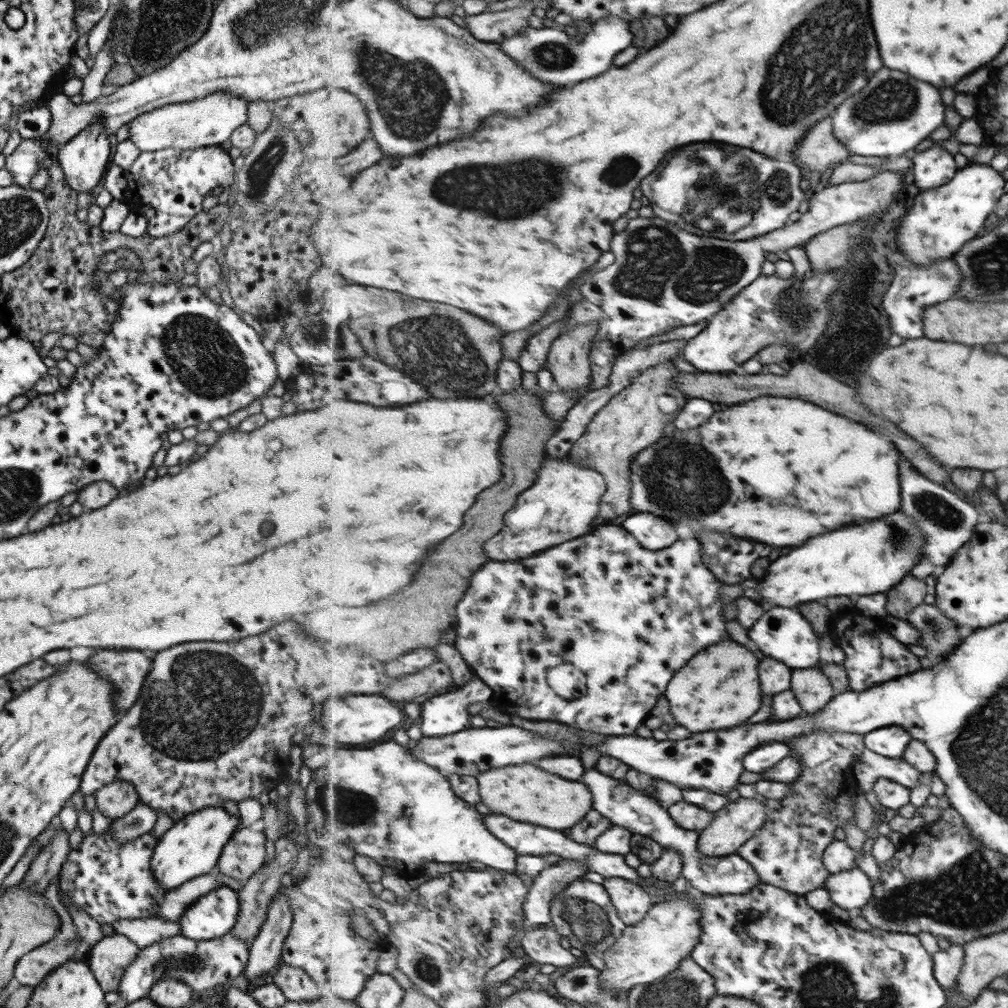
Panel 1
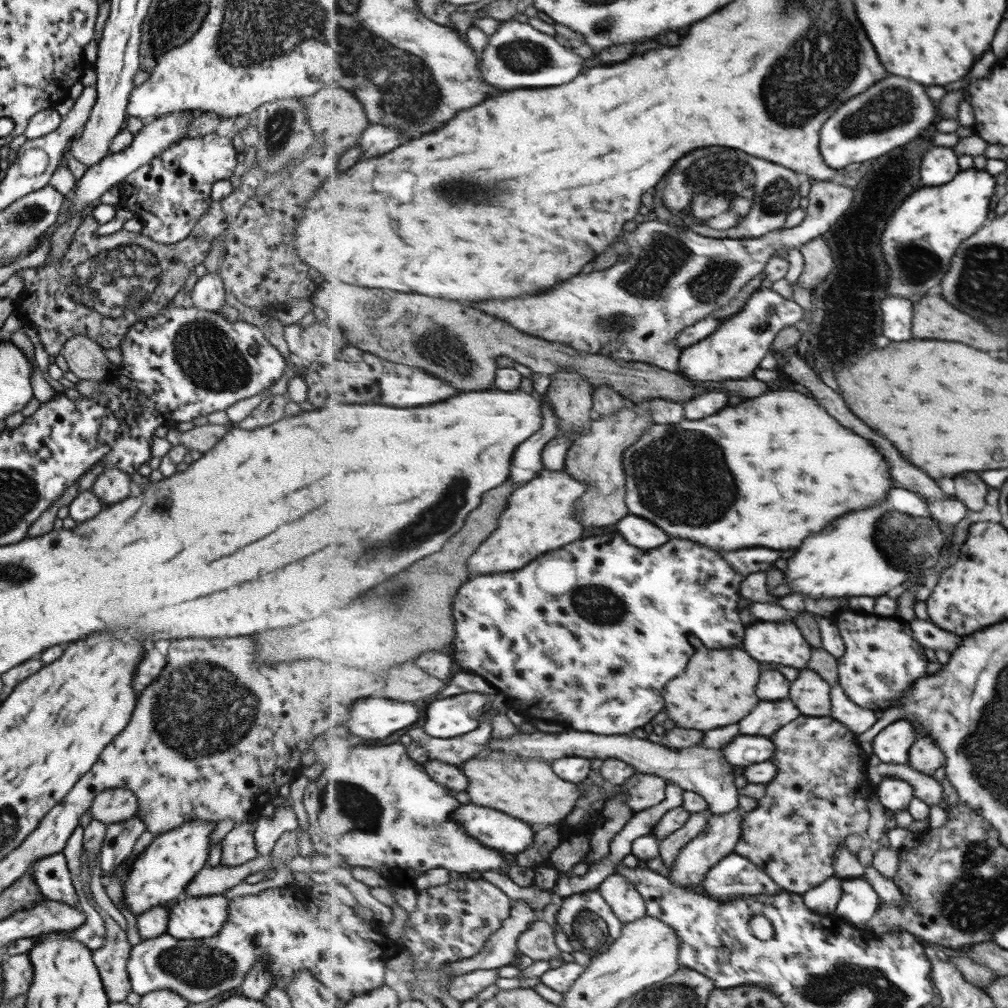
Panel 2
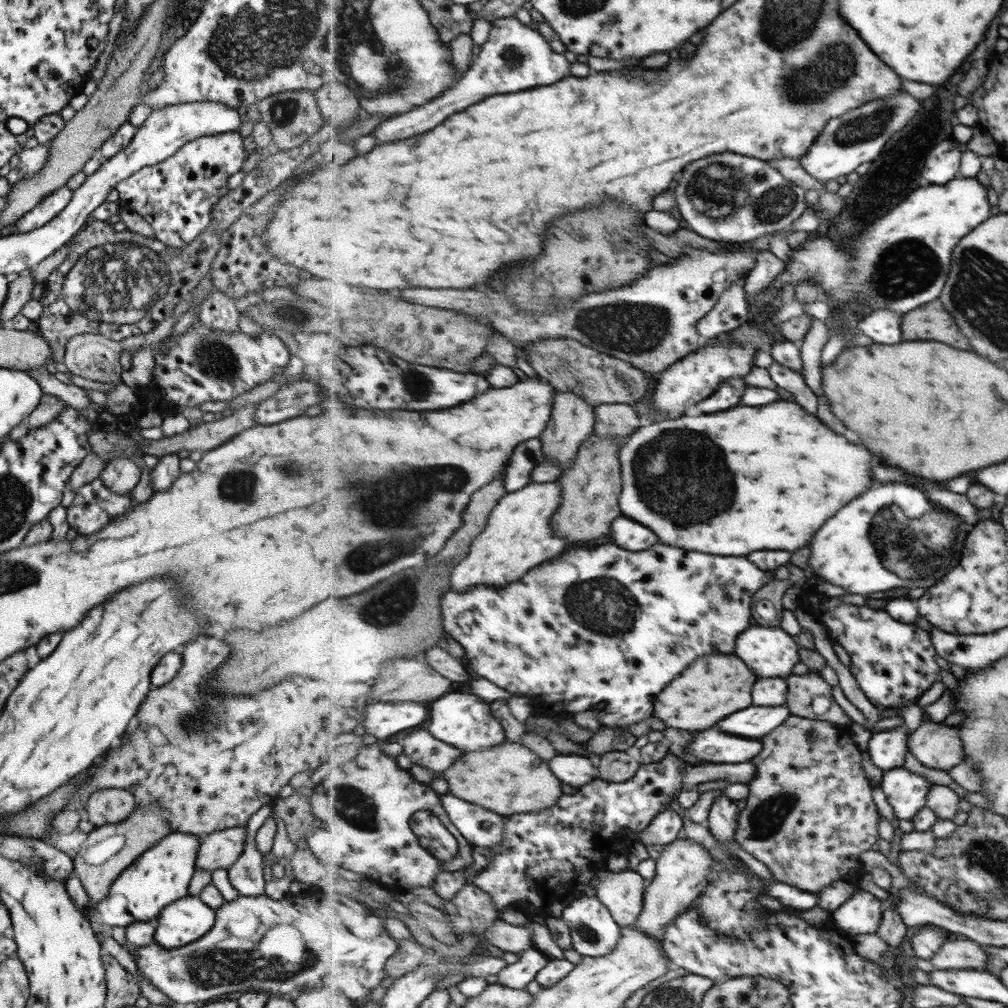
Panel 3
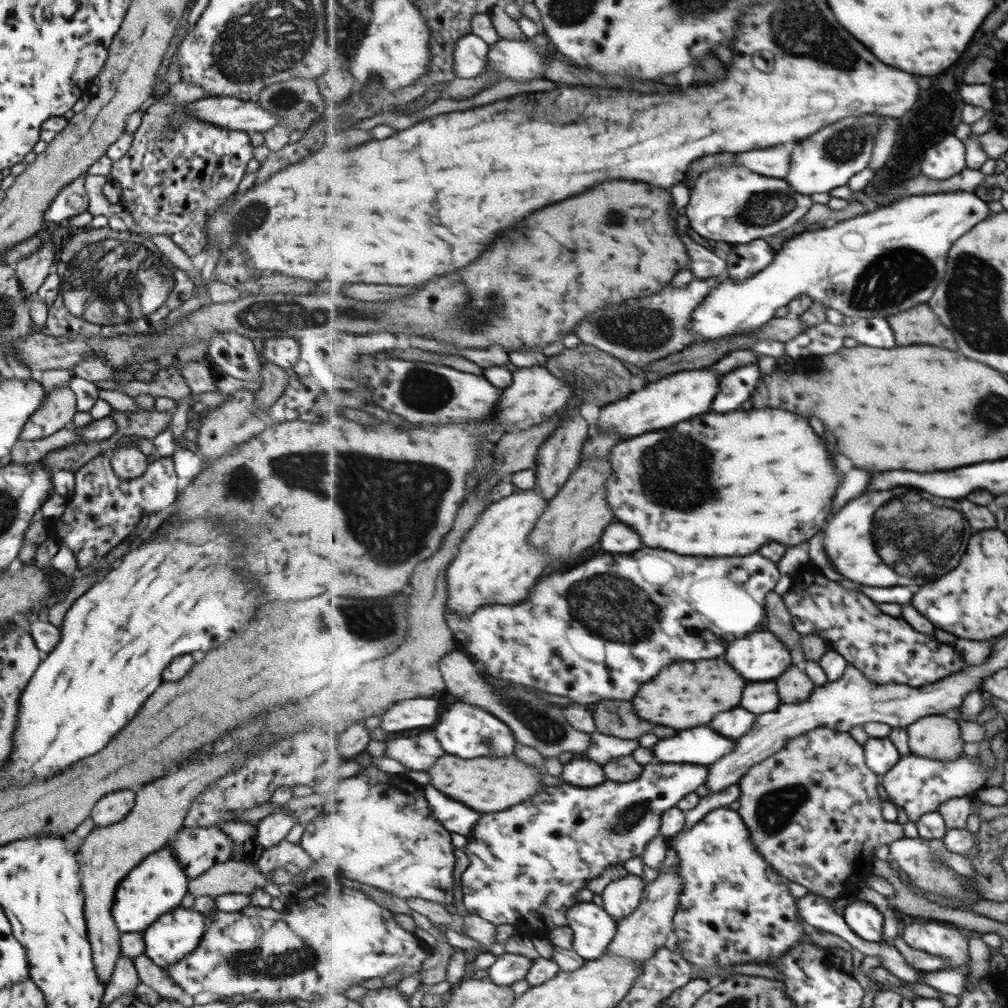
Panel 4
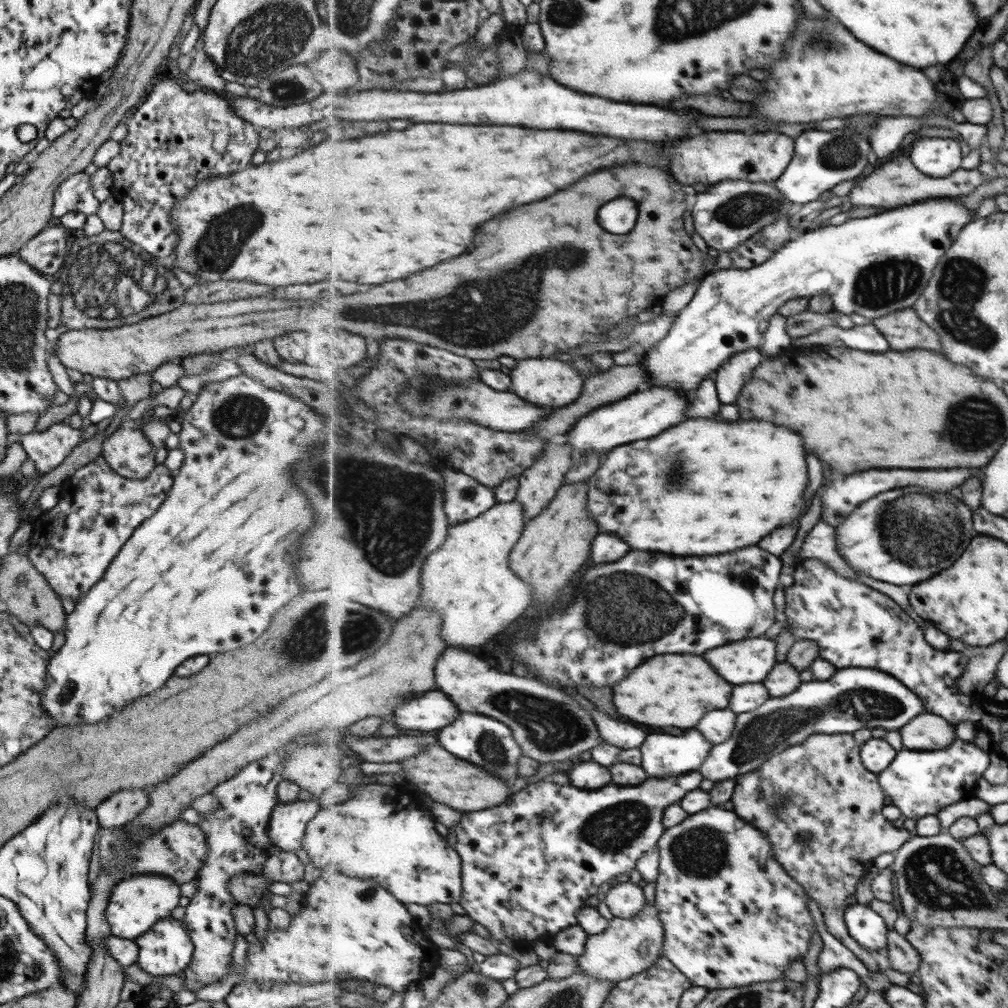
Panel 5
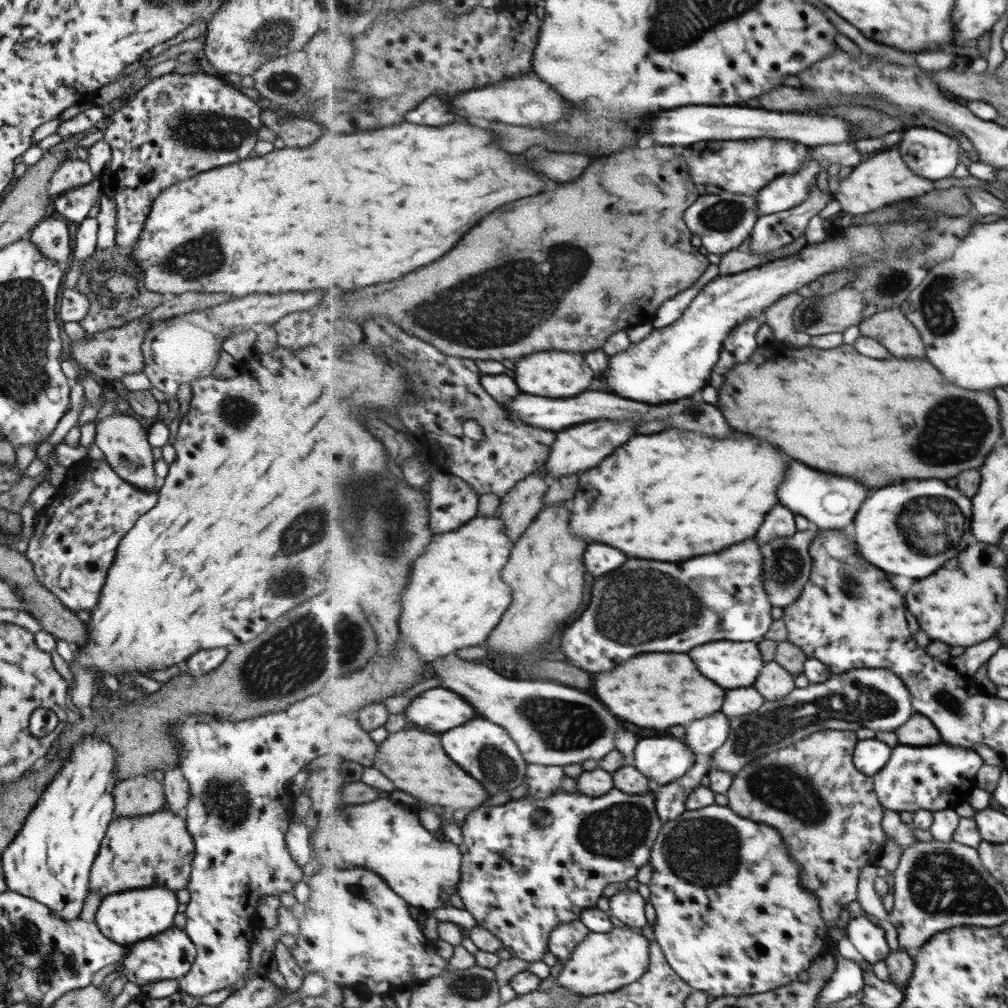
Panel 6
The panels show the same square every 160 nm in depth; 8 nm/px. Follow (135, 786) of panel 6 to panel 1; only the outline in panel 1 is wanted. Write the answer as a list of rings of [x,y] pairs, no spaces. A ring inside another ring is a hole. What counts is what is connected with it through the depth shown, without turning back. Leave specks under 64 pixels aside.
[[[113,781],[93,794],[95,807],[108,821],[125,816],[138,803],[135,787],[127,781]]]

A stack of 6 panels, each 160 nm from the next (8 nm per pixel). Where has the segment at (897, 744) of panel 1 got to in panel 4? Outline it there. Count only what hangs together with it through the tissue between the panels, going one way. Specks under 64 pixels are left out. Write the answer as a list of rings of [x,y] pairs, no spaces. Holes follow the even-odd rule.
[[[887,737],[870,738],[865,745],[866,764],[877,775],[885,775],[901,761],[897,746]]]

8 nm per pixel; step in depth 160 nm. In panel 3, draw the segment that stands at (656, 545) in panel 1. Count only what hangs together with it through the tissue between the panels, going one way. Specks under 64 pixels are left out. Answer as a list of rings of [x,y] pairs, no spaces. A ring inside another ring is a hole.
[[[622,514],[613,521],[608,540],[624,549],[639,552],[659,543],[659,536],[644,524]]]

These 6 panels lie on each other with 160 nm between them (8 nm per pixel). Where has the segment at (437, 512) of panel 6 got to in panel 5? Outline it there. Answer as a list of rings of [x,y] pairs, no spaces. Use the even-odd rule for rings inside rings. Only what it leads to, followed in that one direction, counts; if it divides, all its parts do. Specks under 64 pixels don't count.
[[[445,472],[444,491],[447,516],[456,525],[481,516],[498,503],[495,488],[461,472]]]

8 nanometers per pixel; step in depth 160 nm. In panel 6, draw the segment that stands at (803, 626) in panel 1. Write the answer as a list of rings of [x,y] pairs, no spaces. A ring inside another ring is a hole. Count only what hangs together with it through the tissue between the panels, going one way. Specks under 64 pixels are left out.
[[[709,642],[705,646],[697,646],[695,650],[691,650],[691,658],[695,660],[695,664],[699,666],[699,670],[711,678],[713,682],[717,682],[723,688],[747,688],[753,686],[755,681],[762,673],[763,667],[766,665],[766,659],[763,656],[758,642]]]

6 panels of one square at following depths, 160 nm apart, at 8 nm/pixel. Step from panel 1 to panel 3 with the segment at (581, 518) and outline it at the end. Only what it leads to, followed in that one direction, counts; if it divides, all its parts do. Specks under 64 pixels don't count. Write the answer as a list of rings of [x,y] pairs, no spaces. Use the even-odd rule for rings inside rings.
[[[532,480],[525,488],[501,498],[492,510],[484,532],[474,538],[468,554],[456,563],[452,571],[451,590],[466,593],[477,585],[511,585],[523,580],[535,566],[559,557],[569,542],[555,534],[551,521],[562,505],[562,496],[559,481]]]

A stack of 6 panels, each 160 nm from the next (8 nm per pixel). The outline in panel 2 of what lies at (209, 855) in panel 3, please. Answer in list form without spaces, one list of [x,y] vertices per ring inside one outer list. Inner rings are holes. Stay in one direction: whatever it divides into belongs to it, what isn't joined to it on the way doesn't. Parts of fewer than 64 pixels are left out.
[[[241,822],[221,839],[220,866],[237,867],[253,860],[259,854],[255,848],[255,822]]]

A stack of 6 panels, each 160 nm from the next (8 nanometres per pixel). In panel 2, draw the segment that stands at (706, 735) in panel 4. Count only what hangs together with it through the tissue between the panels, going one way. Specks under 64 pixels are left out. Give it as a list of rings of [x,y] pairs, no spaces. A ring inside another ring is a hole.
[[[741,734],[723,750],[725,750],[727,760],[733,762],[733,766],[747,768],[771,761],[771,758],[775,757],[775,753],[777,753],[777,746],[771,738]]]

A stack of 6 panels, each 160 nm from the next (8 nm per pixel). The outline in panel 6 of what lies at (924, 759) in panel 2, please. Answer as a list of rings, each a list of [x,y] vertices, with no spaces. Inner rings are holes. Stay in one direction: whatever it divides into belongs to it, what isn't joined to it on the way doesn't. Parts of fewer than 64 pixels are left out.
[[[915,714],[896,730],[899,743],[906,746],[930,746],[942,743],[938,726],[923,714]]]

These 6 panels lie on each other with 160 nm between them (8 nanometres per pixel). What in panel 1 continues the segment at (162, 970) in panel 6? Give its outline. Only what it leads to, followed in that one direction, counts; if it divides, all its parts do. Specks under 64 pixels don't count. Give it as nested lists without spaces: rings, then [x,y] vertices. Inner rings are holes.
[[[219,886],[196,898],[178,918],[180,935],[194,941],[222,937],[236,923],[235,891]]]

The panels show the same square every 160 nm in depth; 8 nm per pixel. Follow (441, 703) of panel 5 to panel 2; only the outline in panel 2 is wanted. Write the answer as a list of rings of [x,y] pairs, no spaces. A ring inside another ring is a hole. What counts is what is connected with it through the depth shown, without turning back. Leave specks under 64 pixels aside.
[[[365,698],[363,702],[355,702],[355,708],[351,708],[350,719],[346,722],[343,730],[348,731],[350,736],[361,736],[367,740],[385,740],[391,734],[415,724],[421,718],[419,710],[411,702],[399,702],[389,698]]]

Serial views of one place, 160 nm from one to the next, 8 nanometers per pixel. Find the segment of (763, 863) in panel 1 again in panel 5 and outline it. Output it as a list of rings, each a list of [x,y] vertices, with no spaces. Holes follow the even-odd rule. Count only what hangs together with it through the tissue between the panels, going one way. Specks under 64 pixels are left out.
[[[813,734],[811,737],[807,738],[805,742],[797,746],[791,746],[787,748],[781,754],[771,758],[771,760],[766,761],[754,775],[740,776],[737,780],[736,789],[733,795],[732,803],[734,805],[733,811],[751,823],[753,826],[758,827],[759,830],[763,831],[767,838],[770,839],[772,846],[774,847],[775,858],[786,868],[787,872],[790,872],[791,877],[799,883],[799,885],[804,886],[807,894],[810,898],[815,900],[821,908],[823,914],[823,919],[829,932],[836,936],[845,946],[848,946],[869,968],[872,972],[877,972],[879,969],[879,964],[873,958],[870,950],[864,948],[862,944],[859,944],[855,938],[850,935],[850,930],[846,925],[846,910],[849,905],[845,908],[847,904],[847,898],[853,896],[857,892],[857,884],[866,876],[866,874],[871,870],[871,864],[873,860],[878,856],[881,856],[883,852],[890,852],[895,854],[896,851],[902,848],[907,841],[910,840],[911,834],[898,825],[892,822],[890,819],[884,816],[885,797],[886,791],[883,790],[882,784],[879,781],[879,776],[876,773],[870,772],[862,762],[862,745],[857,742],[857,739],[853,737],[852,734]]]

